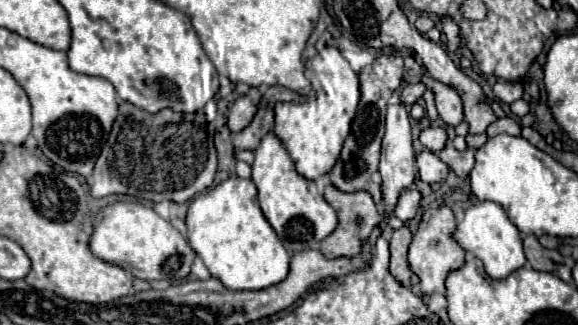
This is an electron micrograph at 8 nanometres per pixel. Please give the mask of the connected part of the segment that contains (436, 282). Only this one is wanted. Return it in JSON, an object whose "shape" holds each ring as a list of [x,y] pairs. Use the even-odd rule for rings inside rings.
{"shape":[[[438,207],[438,209],[428,209],[422,215],[420,227],[414,233],[414,241],[410,245],[410,253],[408,253],[408,261],[412,271],[420,277],[420,289],[422,293],[430,295],[430,293],[444,293],[444,277],[448,275],[448,271],[458,269],[464,263],[464,249],[456,243],[454,239],[454,231],[456,231],[456,219],[452,209],[448,207]]]}

